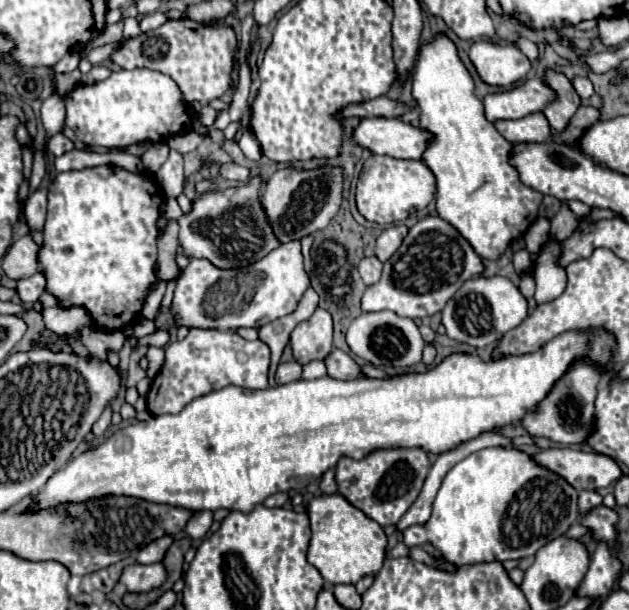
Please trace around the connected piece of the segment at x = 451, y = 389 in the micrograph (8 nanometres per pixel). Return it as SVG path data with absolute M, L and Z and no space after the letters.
M593 330L589 334L565 332L549 340L533 354L507 356L489 362L483 362L473 354L451 354L425 374L393 376L391 380L357 378L345 382L323 376L317 380L295 380L291 384L265 390L227 386L191 400L177 414L151 416L145 422L129 424L117 430L103 444L71 458L47 480L45 488L29 500L27 510L41 512L61 504L79 504L97 496L133 496L193 512L213 512L217 508L251 512L255 504L261 504L275 492L299 490L315 482L343 456L359 460L373 450L401 446L443 454L481 436L483 432L513 424L521 420L525 412L535 410L575 358L587 354L595 362L607 362L611 358L611 350L613 338L605 330Z

